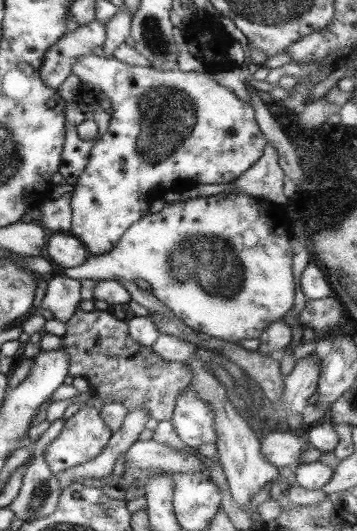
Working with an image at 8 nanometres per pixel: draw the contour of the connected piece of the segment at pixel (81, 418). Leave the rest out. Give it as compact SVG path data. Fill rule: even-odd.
M81 405L81 407L64 421L59 434L45 447L43 451L44 461L48 469L55 475L87 462L101 452L102 447L107 444L111 431L106 427L99 415L96 406Z

